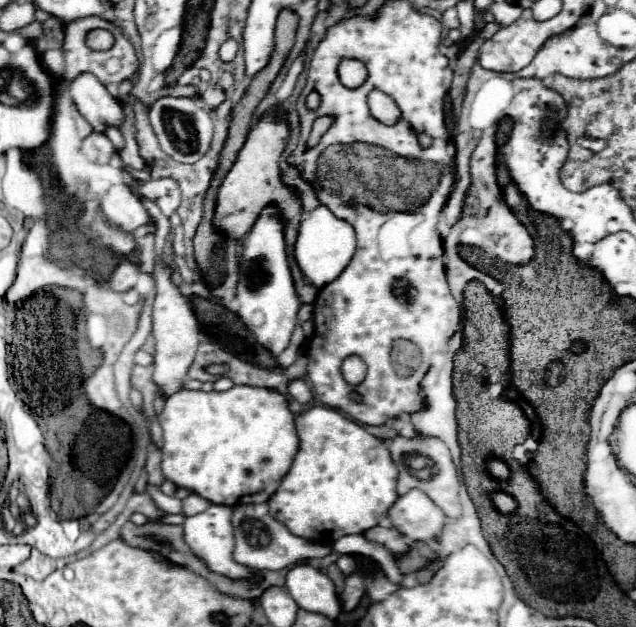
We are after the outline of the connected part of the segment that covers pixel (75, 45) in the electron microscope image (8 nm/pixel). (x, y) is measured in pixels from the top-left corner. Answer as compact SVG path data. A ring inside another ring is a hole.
M84 17L84 19L78 19L78 21L72 21L66 25L66 39L64 39L64 57L66 57L66 67L64 67L64 79L66 81L74 81L78 75L82 73L92 73L94 77L100 79L100 83L110 91L110 95L118 95L118 87L122 81L126 79L132 79L138 71L138 59L136 59L136 53L134 53L134 47L132 43L122 35L122 31L102 19L102 17ZM90 29L108 29L112 35L114 35L114 45L108 49L108 51L94 51L90 47L86 47L84 43L84 37Z

